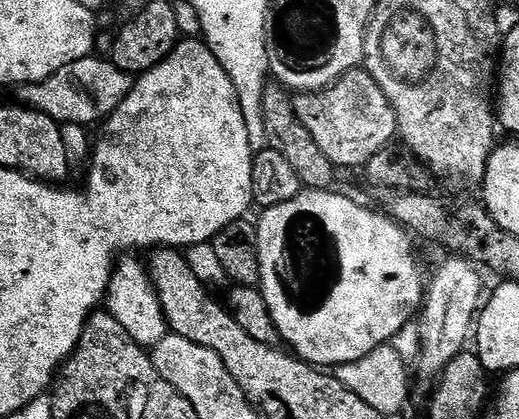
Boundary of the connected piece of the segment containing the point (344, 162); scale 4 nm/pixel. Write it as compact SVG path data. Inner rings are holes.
M367 69L347 71L337 83L322 91L300 93L294 99L296 116L310 129L310 137L318 141L318 149L337 169L363 168L374 153L389 146L397 138L396 114L386 93Z

